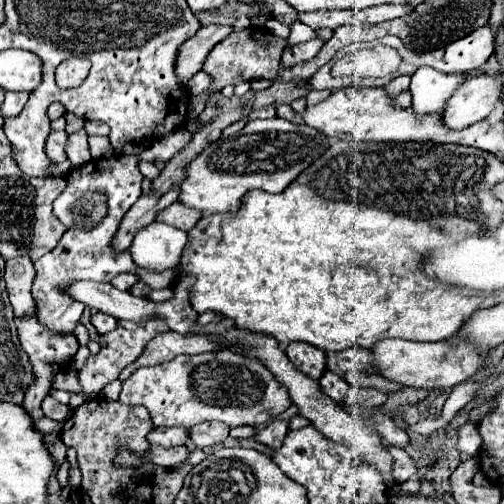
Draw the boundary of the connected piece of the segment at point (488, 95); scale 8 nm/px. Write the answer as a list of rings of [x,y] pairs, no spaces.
[[[489,74],[473,76],[447,100],[441,120],[451,130],[469,128],[471,124],[485,120],[497,100],[501,100],[501,84]]]

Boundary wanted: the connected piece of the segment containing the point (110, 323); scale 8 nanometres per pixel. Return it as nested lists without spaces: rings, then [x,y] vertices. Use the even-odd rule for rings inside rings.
[[[97,312],[97,314],[91,316],[91,324],[97,328],[99,334],[107,334],[107,332],[111,332],[117,326],[117,320],[113,316],[107,316],[107,314]]]

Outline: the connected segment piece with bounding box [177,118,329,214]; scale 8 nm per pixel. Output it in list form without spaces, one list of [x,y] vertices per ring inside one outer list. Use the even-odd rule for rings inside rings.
[[[283,118],[249,120],[249,124],[233,138],[219,138],[209,144],[189,166],[179,186],[179,202],[203,214],[233,212],[249,190],[265,190],[269,194],[283,192],[319,154],[327,148],[327,138],[305,124],[295,126]]]

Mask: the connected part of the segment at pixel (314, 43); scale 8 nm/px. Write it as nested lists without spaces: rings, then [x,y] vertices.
[[[315,38],[315,40],[309,40],[305,44],[297,44],[289,50],[285,50],[283,58],[281,58],[281,68],[293,68],[299,62],[311,60],[321,50],[321,46],[323,46],[323,40]]]

